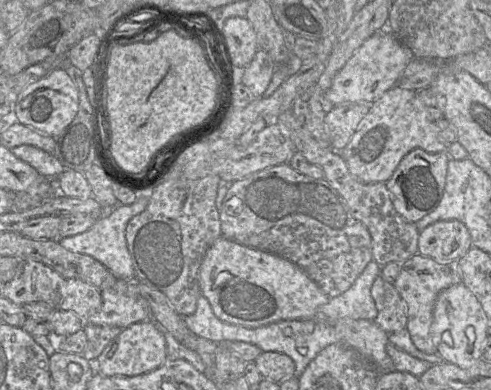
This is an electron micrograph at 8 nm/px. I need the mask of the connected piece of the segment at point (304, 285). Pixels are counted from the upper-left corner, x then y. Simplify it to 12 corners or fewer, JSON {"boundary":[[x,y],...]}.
{"boundary":[[216,239],[199,285],[222,321],[311,319],[328,297],[295,263]]}

